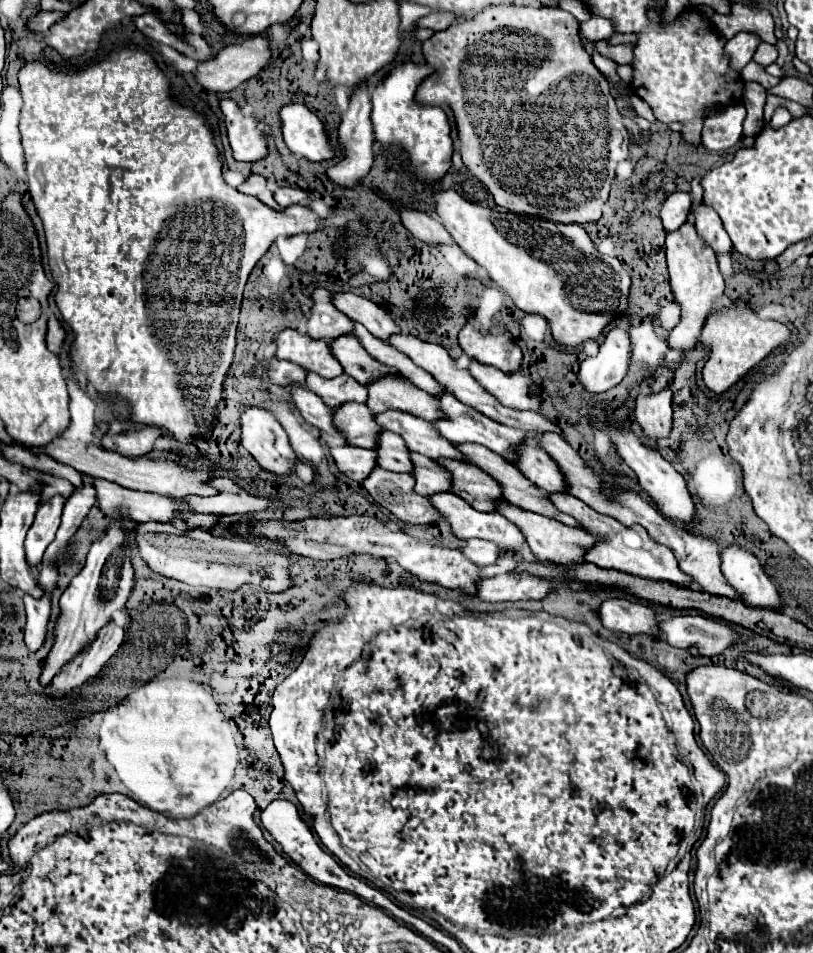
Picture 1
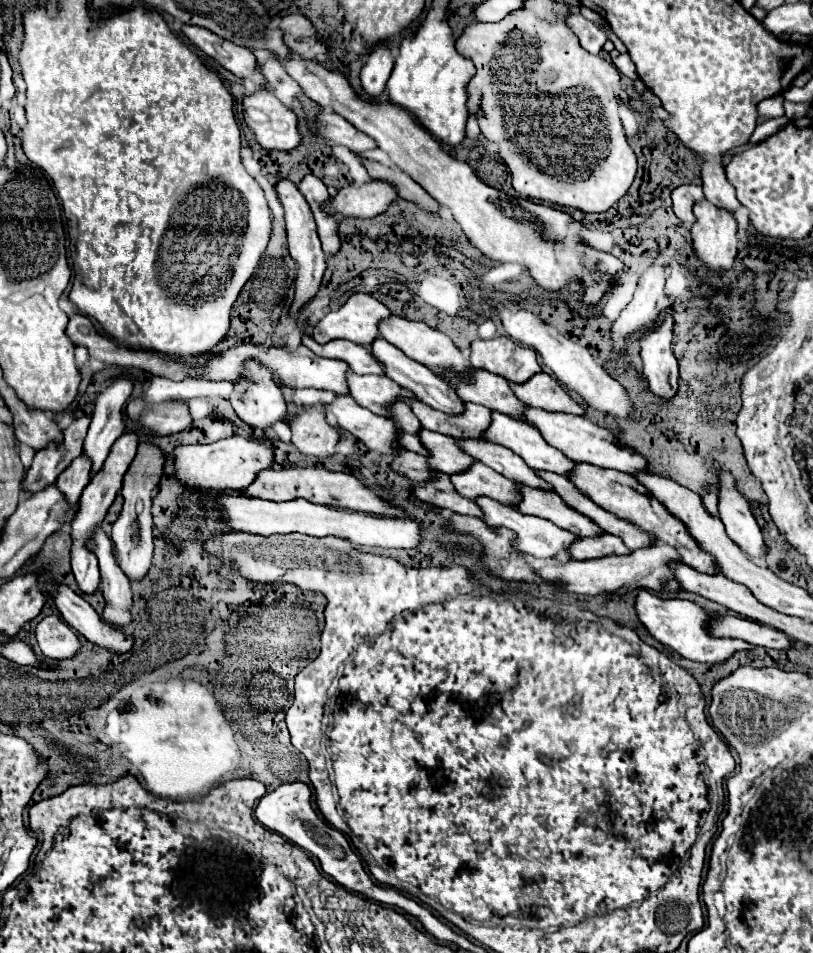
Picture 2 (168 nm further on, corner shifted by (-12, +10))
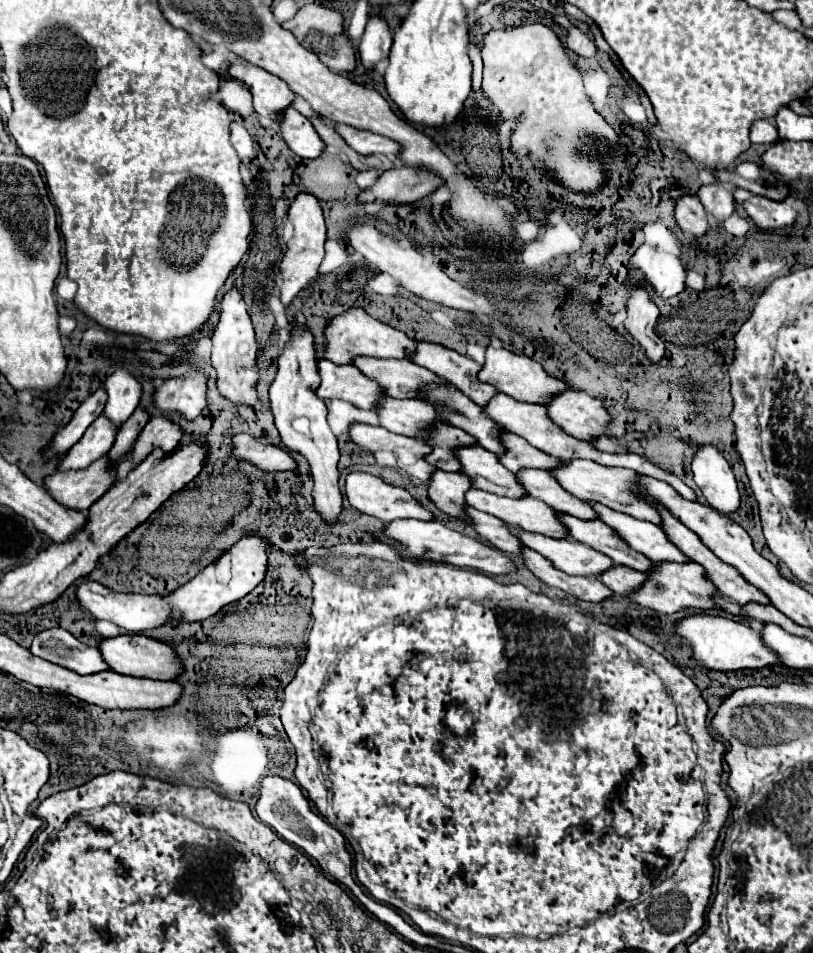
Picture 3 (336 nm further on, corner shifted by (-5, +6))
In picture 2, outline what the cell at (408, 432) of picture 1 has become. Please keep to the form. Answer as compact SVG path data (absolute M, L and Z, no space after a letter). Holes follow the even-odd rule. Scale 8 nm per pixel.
M460 440L460 448L464 448L464 452L468 452L478 462L490 466L502 476L508 476L510 480L516 480L518 484L552 492L552 486L544 478L540 478L532 468L528 468L520 456L500 444L484 440Z

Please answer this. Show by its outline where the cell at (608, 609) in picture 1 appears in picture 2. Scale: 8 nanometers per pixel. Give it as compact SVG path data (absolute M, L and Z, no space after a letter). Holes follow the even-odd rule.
M646 590L638 592L636 598L636 610L638 616L642 620L642 624L648 628L648 632L662 642L664 646L672 648L674 652L678 652L680 656L692 660L692 662L702 662L702 664L724 664L726 660L730 660L736 652L740 650L752 650L754 646L744 642L744 640L732 640L732 638L714 638L708 636L708 614L704 608L700 608L698 604L690 602L690 600L662 600Z

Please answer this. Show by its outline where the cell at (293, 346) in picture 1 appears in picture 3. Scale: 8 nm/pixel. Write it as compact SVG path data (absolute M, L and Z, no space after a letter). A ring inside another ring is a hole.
M357 356L353 366L357 366L369 380L383 386L385 392L393 398L415 398L413 392L417 392L417 386L429 384L435 378L437 382L445 382L443 378L405 358Z

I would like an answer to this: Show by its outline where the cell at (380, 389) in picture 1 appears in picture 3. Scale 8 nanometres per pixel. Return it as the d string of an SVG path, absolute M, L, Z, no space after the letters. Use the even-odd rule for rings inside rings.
M501 432L499 436L501 444L505 446L505 452L499 454L499 460L505 468L509 468L511 472L517 472L517 468L553 468L553 464L557 464L559 460L533 448L525 438L513 434L513 432Z

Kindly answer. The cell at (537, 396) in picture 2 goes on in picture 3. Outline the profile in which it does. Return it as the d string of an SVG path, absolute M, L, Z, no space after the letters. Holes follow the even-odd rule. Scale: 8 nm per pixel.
M565 390L559 394L553 394L549 398L547 404L543 404L547 408L547 416L567 434L571 434L573 438L579 440L593 440L599 432L593 432L589 428L589 420L597 420L603 428L605 434L609 434L607 430L607 422L611 420L611 416L607 414L607 410L603 408L603 402L597 398L591 398L585 392L575 392L575 390Z

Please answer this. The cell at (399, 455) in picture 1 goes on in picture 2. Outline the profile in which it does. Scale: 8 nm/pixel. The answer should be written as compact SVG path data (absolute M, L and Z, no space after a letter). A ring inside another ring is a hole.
M422 430L420 432L420 440L426 446L426 450L430 452L430 456L428 456L430 464L436 470L444 472L444 474L450 474L452 476L456 472L466 472L476 462L472 456L468 456L456 444L456 440L444 436L444 434Z

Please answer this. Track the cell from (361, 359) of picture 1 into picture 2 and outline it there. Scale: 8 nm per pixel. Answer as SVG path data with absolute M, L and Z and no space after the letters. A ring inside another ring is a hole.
M378 338L374 344L372 344L372 354L382 362L384 370L386 370L386 376L392 378L394 382L398 382L402 388L408 388L410 392L414 392L418 396L420 402L428 404L430 408L434 410L440 410L444 414L454 414L458 416L460 412L464 412L464 402L458 398L456 390L452 384L448 384L444 378L436 376L434 372L430 372L426 366L422 366L420 362L404 356L404 352L400 352L400 348L396 348L394 344L390 344L388 340L384 338Z

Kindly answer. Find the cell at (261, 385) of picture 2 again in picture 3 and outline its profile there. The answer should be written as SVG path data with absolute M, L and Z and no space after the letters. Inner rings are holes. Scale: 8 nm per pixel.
M229 290L221 300L221 318L219 324L211 336L213 352L211 352L211 364L217 370L217 390L223 398L237 406L249 406L255 408L259 404L257 396L257 342L253 324L247 312L247 306L243 302L243 296L237 290Z

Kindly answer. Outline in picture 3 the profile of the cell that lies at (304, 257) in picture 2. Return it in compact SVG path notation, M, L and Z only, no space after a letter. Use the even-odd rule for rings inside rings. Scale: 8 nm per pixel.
M295 324L289 340L285 342L279 356L279 372L269 388L271 412L275 416L275 426L281 434L281 442L289 452L299 452L311 466L311 478L315 482L313 498L315 510L327 520L333 522L341 512L341 492L337 486L339 470L339 448L337 438L327 424L327 408L321 398L315 396L313 388L317 386L317 366L315 366L315 348L313 334L305 324Z

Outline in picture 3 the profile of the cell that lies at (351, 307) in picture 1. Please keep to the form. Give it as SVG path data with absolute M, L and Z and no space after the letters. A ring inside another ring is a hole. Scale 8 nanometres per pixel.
M415 340L415 350L407 358L431 370L433 374L441 376L449 384L457 386L465 396L469 396L479 406L485 406L489 398L497 392L493 386L477 380L477 372L481 370L481 364L441 344Z

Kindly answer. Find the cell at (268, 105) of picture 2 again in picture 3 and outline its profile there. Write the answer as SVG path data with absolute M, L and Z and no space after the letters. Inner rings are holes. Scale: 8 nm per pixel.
M293 108L283 110L279 116L279 136L299 158L317 158L323 152L325 144L305 116Z

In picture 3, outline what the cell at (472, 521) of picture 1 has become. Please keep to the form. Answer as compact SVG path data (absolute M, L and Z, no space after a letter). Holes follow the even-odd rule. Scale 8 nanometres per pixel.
M509 526L509 532L517 536L525 546L537 550L543 558L547 558L555 568L567 572L567 574L577 574L577 576L587 576L595 572L603 572L613 564L609 556L575 542L571 538L549 538L539 532L527 532L519 526Z

